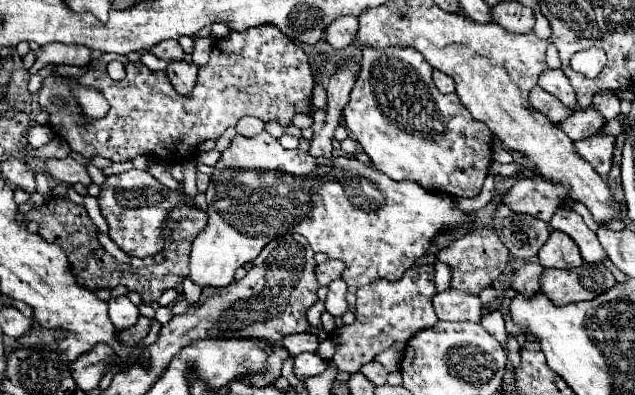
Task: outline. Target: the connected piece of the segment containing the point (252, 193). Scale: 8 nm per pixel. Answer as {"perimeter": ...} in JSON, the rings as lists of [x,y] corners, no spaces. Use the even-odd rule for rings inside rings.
{"perimeter":[[[261,132],[257,136],[251,136],[251,138],[245,138],[241,134],[237,134],[229,148],[221,154],[219,162],[215,164],[215,170],[211,174],[211,184],[209,184],[209,190],[205,192],[207,196],[207,214],[209,214],[209,224],[205,228],[205,232],[201,232],[197,236],[197,240],[193,242],[193,250],[191,250],[191,280],[199,286],[199,288],[225,288],[229,286],[231,282],[235,282],[235,270],[241,268],[243,264],[247,262],[253,262],[257,258],[257,254],[277,236],[281,234],[289,234],[289,232],[297,232],[301,236],[307,238],[307,242],[311,244],[313,252],[325,252],[329,258],[335,258],[335,260],[341,260],[345,264],[345,270],[343,270],[343,280],[347,282],[347,286],[355,286],[355,288],[361,288],[365,284],[371,284],[371,282],[377,282],[377,280],[399,280],[403,276],[403,272],[407,268],[411,268],[421,256],[425,256],[433,244],[433,240],[441,234],[441,232],[451,232],[451,230],[457,230],[461,226],[467,224],[469,216],[471,214],[465,214],[463,210],[459,210],[459,206],[455,204],[455,200],[451,196],[443,196],[443,194],[435,194],[435,192],[429,192],[425,188],[421,188],[419,184],[411,182],[411,180],[391,180],[389,176],[385,176],[383,172],[379,172],[377,168],[369,166],[369,164],[363,164],[355,158],[349,158],[349,156],[341,156],[341,158],[329,158],[329,160],[317,160],[309,154],[305,154],[303,150],[285,150],[279,140],[275,140],[273,136],[269,136],[267,132]],[[267,148],[271,148],[271,162],[269,162],[269,152]]]}

